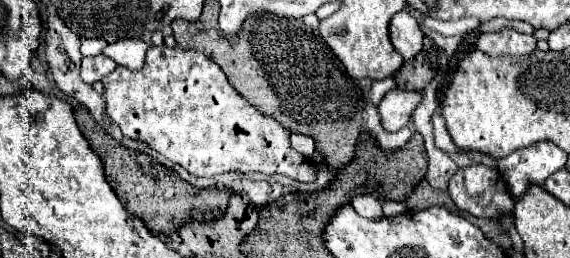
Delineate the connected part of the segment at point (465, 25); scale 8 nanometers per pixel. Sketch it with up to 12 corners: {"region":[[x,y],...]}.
{"region":[[422,18],[422,26],[444,36],[464,36],[480,26],[480,20],[442,22]]}

